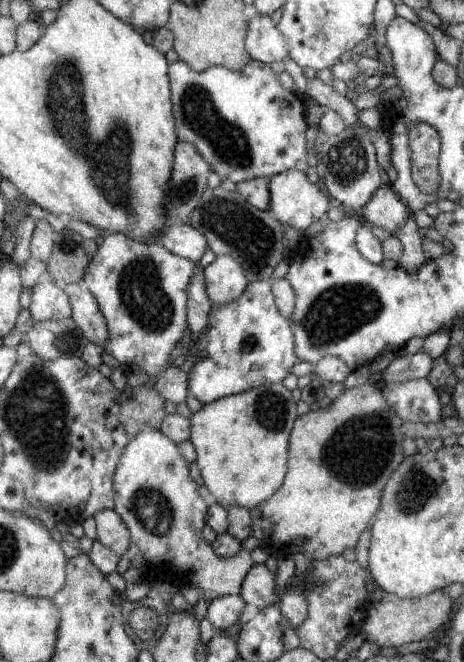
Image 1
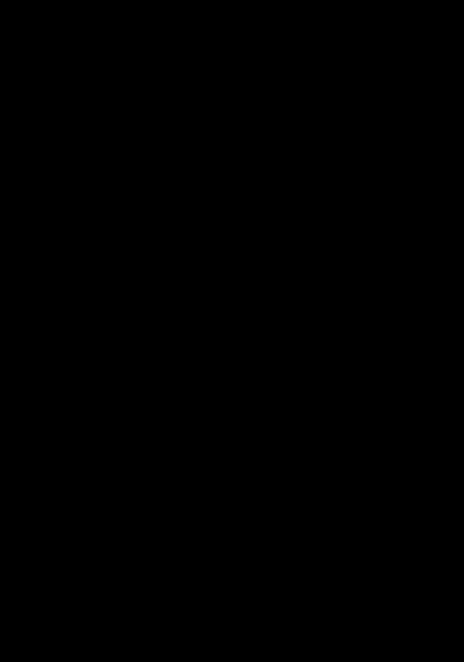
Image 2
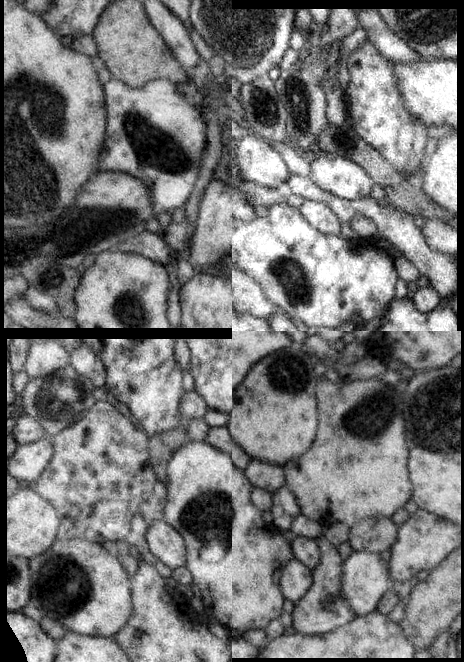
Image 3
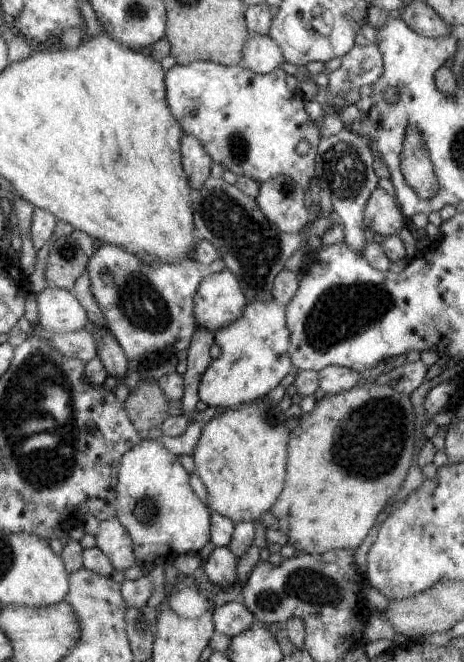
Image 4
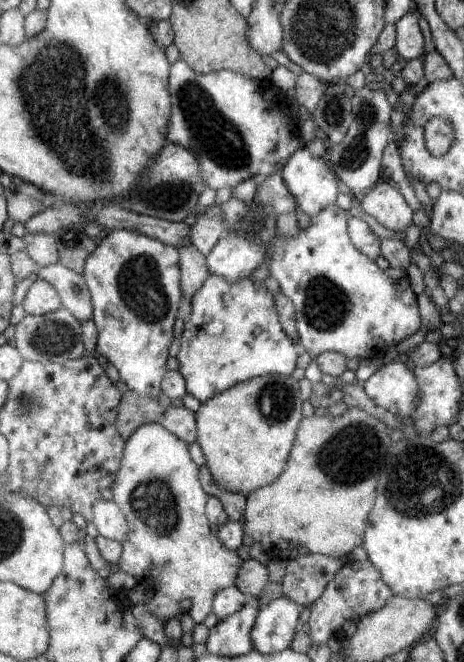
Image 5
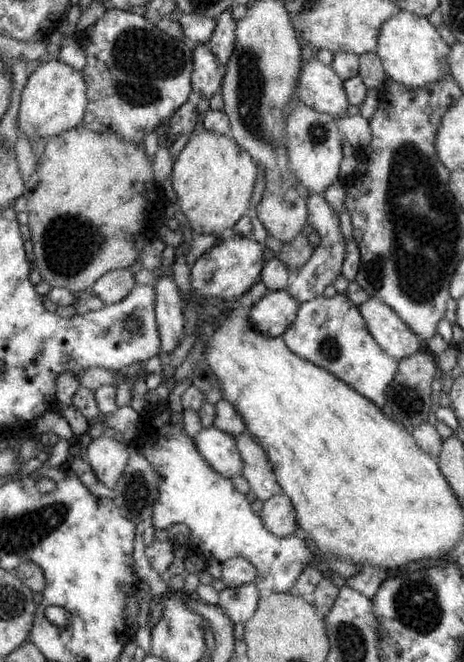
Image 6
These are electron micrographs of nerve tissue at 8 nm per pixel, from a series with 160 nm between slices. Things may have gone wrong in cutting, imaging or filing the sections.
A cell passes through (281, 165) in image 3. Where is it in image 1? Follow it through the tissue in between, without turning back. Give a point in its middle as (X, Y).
(296, 202)

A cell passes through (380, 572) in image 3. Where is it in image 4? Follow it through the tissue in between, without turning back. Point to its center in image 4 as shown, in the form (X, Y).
(257, 650)

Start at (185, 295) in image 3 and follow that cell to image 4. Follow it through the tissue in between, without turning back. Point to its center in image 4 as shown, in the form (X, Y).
(256, 357)

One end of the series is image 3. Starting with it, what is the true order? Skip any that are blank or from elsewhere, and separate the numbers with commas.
3, 5, 1, 4, 6

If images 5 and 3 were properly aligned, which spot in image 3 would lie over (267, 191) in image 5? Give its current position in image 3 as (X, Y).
(231, 183)

